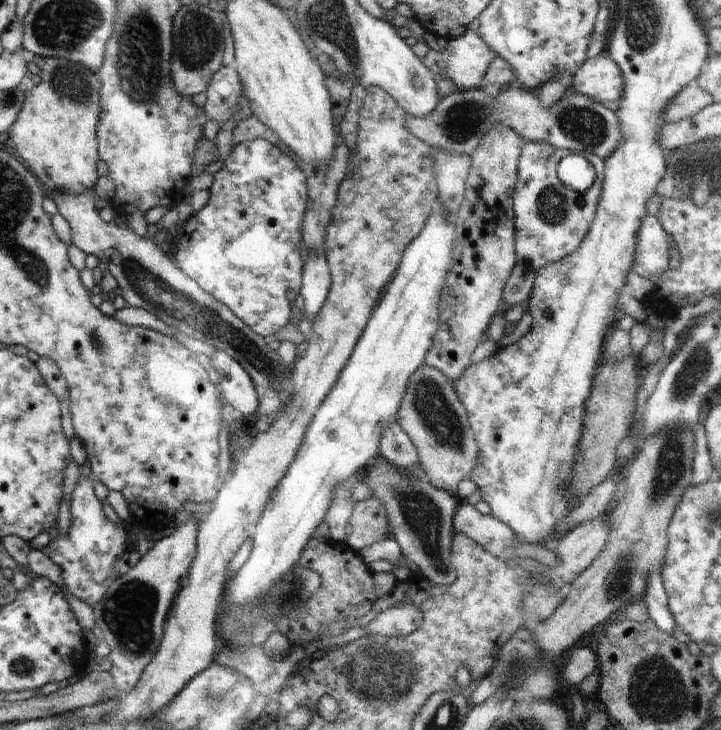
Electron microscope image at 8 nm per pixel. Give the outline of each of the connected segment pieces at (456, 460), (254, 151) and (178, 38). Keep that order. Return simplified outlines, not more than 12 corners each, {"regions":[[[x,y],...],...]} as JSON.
{"regions":[[[410,375],[395,418],[426,478],[457,496],[479,450],[454,386]],[[232,148],[172,258],[256,334],[290,322],[308,187]],[[207,6],[173,18],[171,79],[204,92],[222,64],[226,20]]]}

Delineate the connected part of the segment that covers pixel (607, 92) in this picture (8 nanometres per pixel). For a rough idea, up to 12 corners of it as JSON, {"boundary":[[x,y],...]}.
{"boundary":[[605,53],[586,59],[572,91],[596,102],[621,102],[624,77]]}

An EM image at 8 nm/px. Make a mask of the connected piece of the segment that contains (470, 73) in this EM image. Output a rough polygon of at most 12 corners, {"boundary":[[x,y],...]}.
{"boundary":[[478,32],[430,49],[424,64],[459,90],[481,88],[495,52]]}

